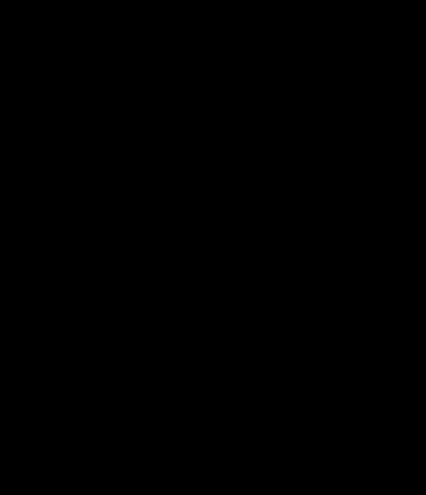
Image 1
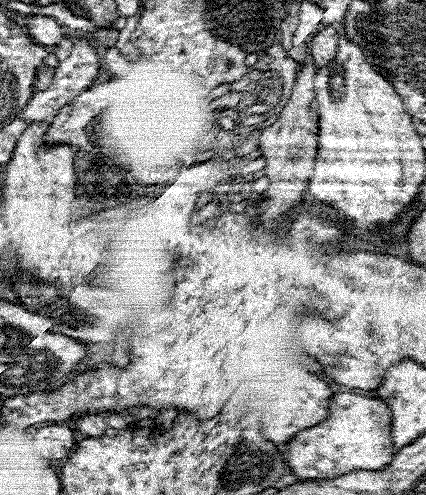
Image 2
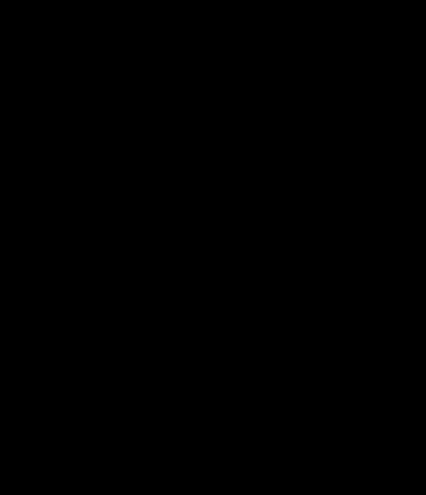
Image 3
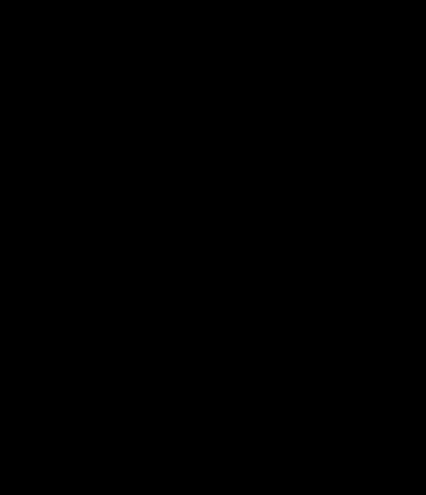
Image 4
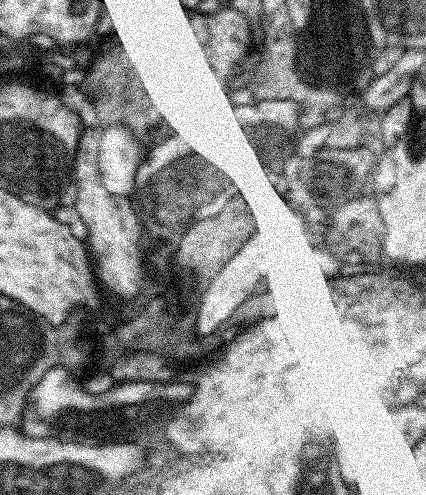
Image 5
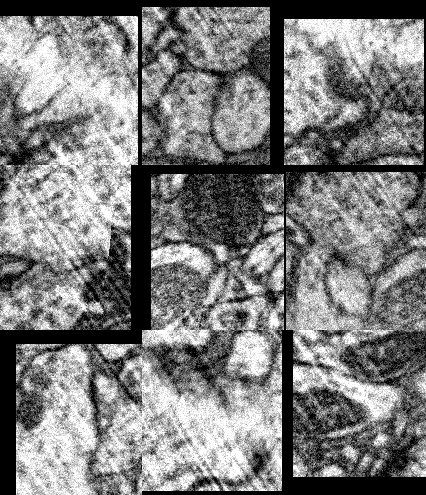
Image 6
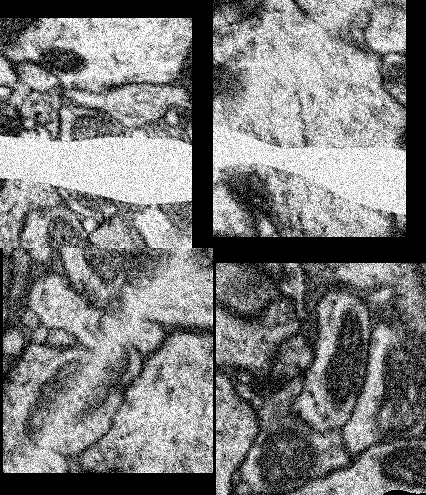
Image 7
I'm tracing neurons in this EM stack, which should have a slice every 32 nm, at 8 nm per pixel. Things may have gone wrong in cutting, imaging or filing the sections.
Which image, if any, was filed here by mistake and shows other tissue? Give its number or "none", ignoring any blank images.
none

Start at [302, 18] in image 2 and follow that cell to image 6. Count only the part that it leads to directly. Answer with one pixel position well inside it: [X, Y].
[264, 254]

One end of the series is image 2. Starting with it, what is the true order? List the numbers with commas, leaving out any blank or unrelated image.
2, 7, 5, 6

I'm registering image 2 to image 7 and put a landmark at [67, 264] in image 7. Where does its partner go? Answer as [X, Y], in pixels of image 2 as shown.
[103, 88]

